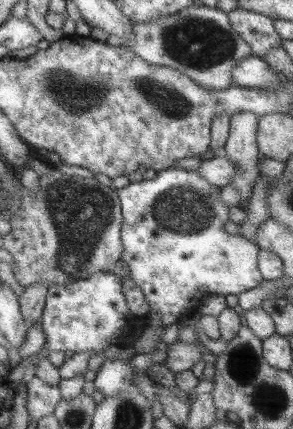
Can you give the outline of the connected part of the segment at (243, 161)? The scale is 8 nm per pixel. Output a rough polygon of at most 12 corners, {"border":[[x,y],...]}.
{"border":[[230,116],[221,154],[234,163],[230,187],[248,211],[258,148],[259,117]]}

